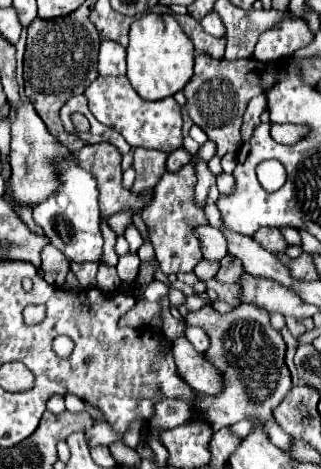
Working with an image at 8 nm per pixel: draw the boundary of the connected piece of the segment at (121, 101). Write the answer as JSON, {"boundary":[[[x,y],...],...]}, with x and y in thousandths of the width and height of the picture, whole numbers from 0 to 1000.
{"boundary":[[[305,162],[262,200],[293,252],[374,281],[411,316],[486,316],[523,328],[567,311],[567,243],[536,205],[486,217],[442,213],[393,162]]]}

